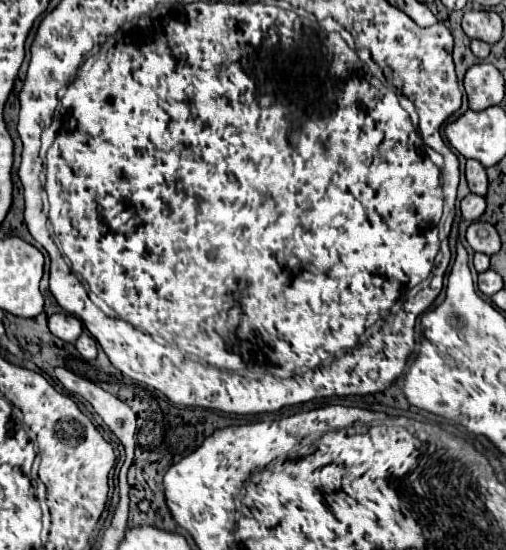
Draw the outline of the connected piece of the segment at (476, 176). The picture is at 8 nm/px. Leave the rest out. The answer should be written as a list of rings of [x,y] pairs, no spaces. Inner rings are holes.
[[[467,159],[465,177],[467,177],[471,193],[477,193],[477,195],[485,195],[487,193],[487,173],[485,173],[485,167],[479,161]]]

